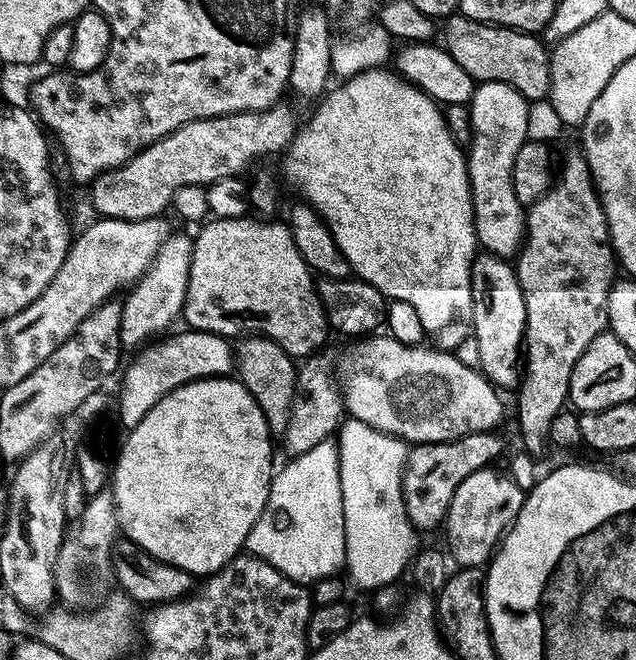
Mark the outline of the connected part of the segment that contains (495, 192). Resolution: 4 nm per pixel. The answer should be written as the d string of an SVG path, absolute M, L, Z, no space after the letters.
M497 80L477 83L467 105L472 145L467 145L466 159L476 238L485 253L496 257L515 257L526 235L526 208L515 197L512 171L519 150L530 136L528 108L529 101L521 92Z

